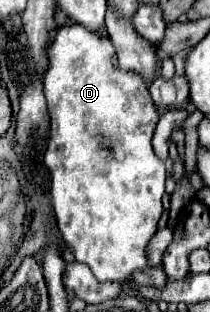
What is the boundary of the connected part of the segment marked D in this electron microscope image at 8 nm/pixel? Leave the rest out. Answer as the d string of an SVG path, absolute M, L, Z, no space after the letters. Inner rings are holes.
M67 23L63 27L59 27L59 33L55 37L55 41L49 45L47 49L49 55L49 67L43 73L43 91L45 91L45 99L47 99L47 109L49 109L49 117L51 117L51 137L49 137L49 145L45 151L45 165L49 169L51 175L51 186L49 190L53 213L57 217L57 225L63 233L65 243L75 251L75 259L79 263L85 263L91 267L93 275L97 281L105 283L105 281L125 281L131 277L133 271L141 271L147 269L147 255L145 255L145 245L149 243L149 239L155 235L157 231L157 221L163 213L163 195L165 195L165 177L167 177L167 169L165 163L155 155L151 139L155 133L155 125L159 121L157 109L149 97L149 89L145 85L145 81L141 81L141 77L137 77L137 73L125 73L119 69L117 65L117 57L115 57L115 49L107 37L105 31L97 31L97 33L89 33L83 25L77 23Z

